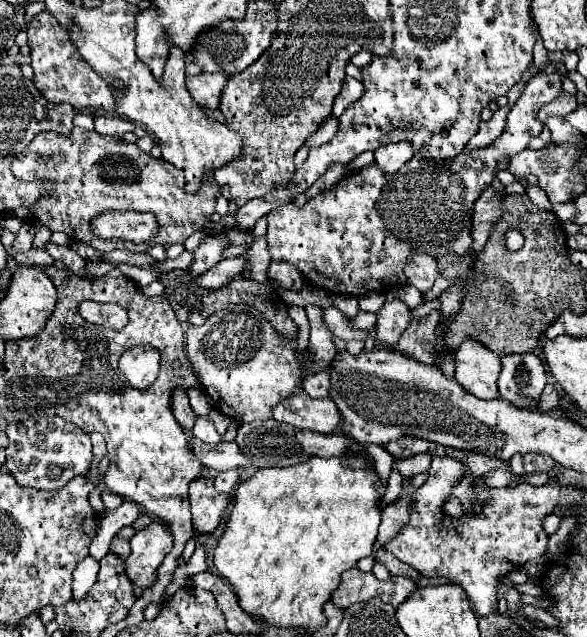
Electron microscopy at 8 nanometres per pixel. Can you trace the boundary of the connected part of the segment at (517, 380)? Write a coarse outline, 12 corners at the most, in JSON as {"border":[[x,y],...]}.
{"border":[[538,355],[502,357],[498,389],[532,409],[548,371]]}

